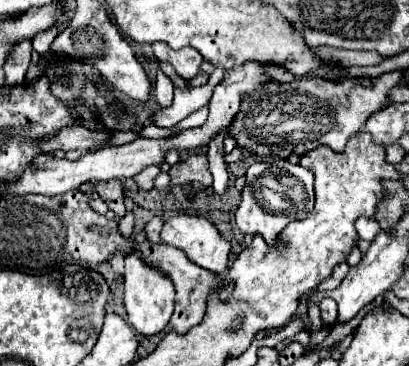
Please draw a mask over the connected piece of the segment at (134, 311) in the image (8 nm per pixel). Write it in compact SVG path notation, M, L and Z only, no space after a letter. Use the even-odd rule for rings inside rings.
M126 255L126 271L124 271L124 307L128 313L128 323L142 335L158 335L170 321L174 311L174 287L164 271L156 271L156 267L148 267L140 255Z

